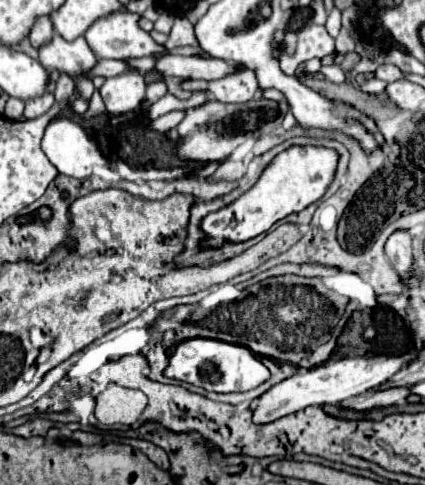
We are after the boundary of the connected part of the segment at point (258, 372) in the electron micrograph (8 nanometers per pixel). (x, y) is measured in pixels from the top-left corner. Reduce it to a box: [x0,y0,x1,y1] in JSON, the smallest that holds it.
[165,338,269,392]

